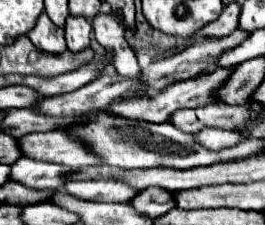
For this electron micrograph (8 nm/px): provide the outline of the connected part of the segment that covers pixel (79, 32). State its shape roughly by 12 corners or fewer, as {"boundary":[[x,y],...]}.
{"boundary":[[68,16],[66,46],[80,52],[90,46],[92,24],[82,16]]}

